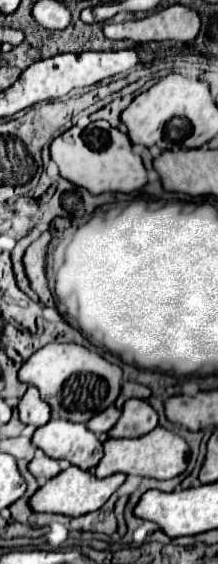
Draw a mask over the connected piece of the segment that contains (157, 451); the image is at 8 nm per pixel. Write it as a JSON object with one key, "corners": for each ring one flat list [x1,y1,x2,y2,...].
{"corners":[[156,427,154,431,138,439,108,439,104,443,104,457,96,467,96,475,100,479,114,473,140,475,140,477,152,477,152,479,172,479,186,471,188,451,190,451,190,445,186,443,186,439,164,427]]}

